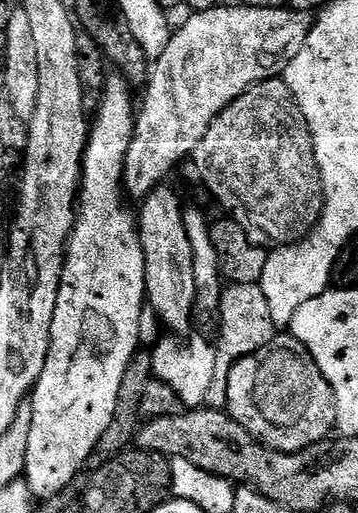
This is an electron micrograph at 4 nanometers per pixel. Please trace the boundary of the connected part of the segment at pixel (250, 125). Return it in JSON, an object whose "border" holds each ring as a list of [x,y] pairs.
{"border":[[[274,76],[268,78],[266,82],[257,83],[247,92],[243,92],[243,96],[236,98],[207,128],[207,136],[203,136],[203,140],[199,140],[199,144],[193,149],[191,162],[197,165],[197,174],[205,181],[206,188],[213,193],[214,200],[225,209],[222,211],[234,222],[239,223],[243,229],[249,231],[254,239],[260,240],[262,243],[270,244],[269,242],[273,242],[274,247],[279,247],[302,242],[304,238],[308,238],[309,233],[317,227],[317,221],[321,219],[321,213],[325,207],[325,189],[321,183],[321,173],[315,160],[313,137],[308,124],[305,123],[305,118],[301,115],[297,101],[293,98],[293,93],[287,88],[284,77]]]}

